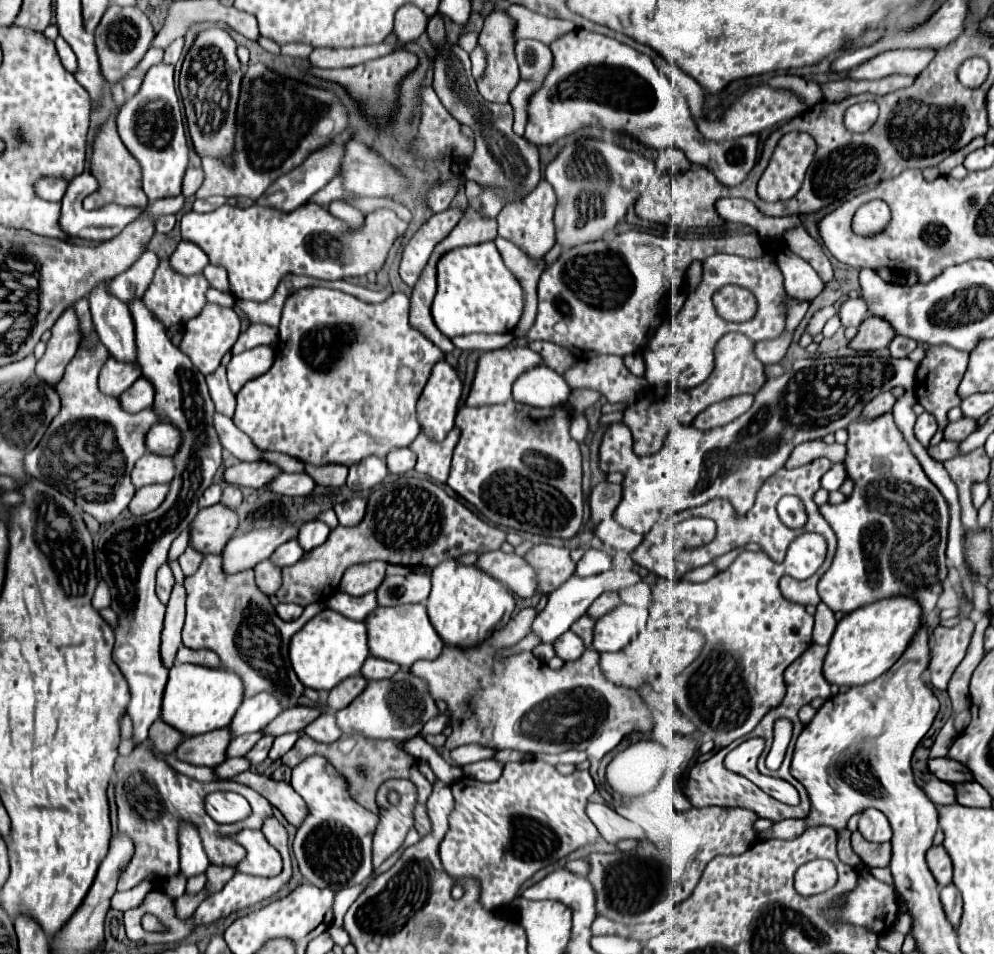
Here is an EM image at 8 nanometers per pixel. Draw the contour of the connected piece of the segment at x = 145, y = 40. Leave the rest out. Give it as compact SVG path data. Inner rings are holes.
M110 5L96 31L94 31L94 43L96 43L96 53L100 61L100 71L104 79L112 85L120 79L124 79L144 57L144 53L150 47L150 41L154 37L154 29L148 21L148 17L138 9L138 7L120 7L120 5Z

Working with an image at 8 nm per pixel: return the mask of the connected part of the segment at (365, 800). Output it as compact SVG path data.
M300 733L296 745L280 761L292 769L294 765L298 765L298 761L302 761L302 759L314 755L314 753L326 757L348 779L352 797L360 805L364 805L366 809L370 809L374 813L378 813L376 791L378 791L378 785L382 785L382 781L392 779L392 777L396 777L396 779L410 779L416 785L416 789L418 789L418 801L416 801L416 807L414 807L414 823L416 823L416 829L418 829L420 837L424 837L426 833L430 833L430 819L426 817L426 799L432 793L432 785L418 771L416 759L412 755L408 755L406 751L402 751L394 741L368 739L368 737L362 737L362 735L342 735L340 741L334 741L334 743L318 743L318 741L310 739L306 733Z

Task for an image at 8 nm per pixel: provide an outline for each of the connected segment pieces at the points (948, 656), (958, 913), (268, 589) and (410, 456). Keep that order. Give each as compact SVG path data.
M960 619L960 623L952 629L936 627L934 633L934 649L930 659L930 683L936 689L946 689L954 669L966 655L970 637L974 631L974 623L970 619Z
M950 883L950 885L940 889L940 897L942 897L942 905L946 909L946 915L948 915L950 923L954 927L958 927L960 917L962 917L962 895L960 895L960 891L956 889L954 883Z
M262 561L254 567L254 575L256 575L256 585L258 589L268 595L273 606L278 605L279 601L274 595L278 591L278 585L282 583L280 577L280 569L276 565L270 565L270 561Z
M404 447L404 449L394 449L388 453L386 457L386 463L388 463L388 471L394 473L394 475L406 475L410 471L414 471L414 465L416 465L416 457L414 453Z

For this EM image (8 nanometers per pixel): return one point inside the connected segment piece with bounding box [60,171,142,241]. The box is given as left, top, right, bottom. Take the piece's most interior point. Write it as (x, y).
(101, 225)

